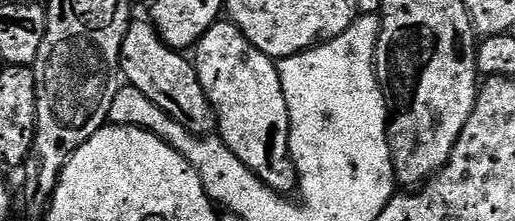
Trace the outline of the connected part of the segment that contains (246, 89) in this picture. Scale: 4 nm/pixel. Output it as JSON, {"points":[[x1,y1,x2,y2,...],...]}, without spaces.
{"points":[[219,21,211,25,196,44,192,62,200,83,204,85,204,93,214,110,216,131,222,142,264,181,266,187,279,193,293,192,298,185,298,171,294,168,294,158,290,156,290,110,284,97,284,89,280,81,278,63,264,54,244,33,229,21]]}

